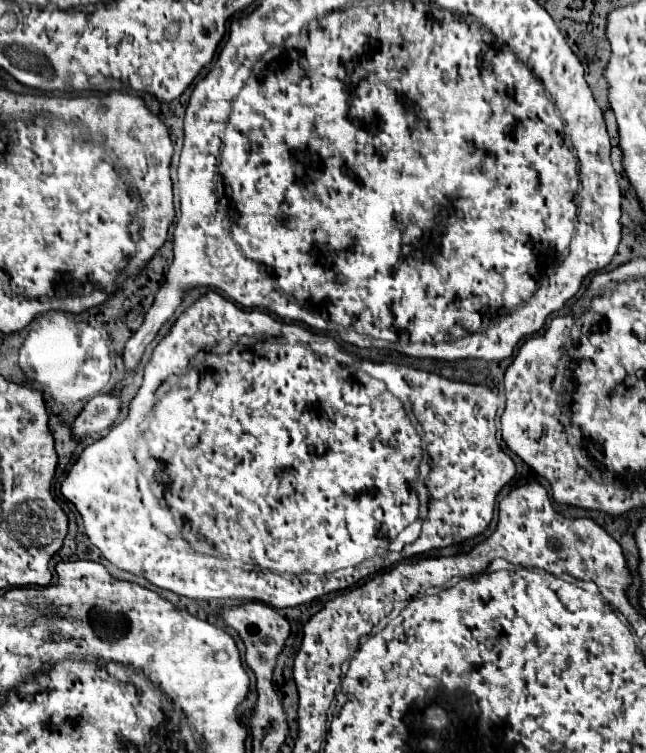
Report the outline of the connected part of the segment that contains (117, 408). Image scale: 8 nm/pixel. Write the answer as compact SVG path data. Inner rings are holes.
M95 396L93 400L87 402L83 412L77 416L73 422L73 436L93 436L99 434L107 428L111 428L121 412L121 396Z

